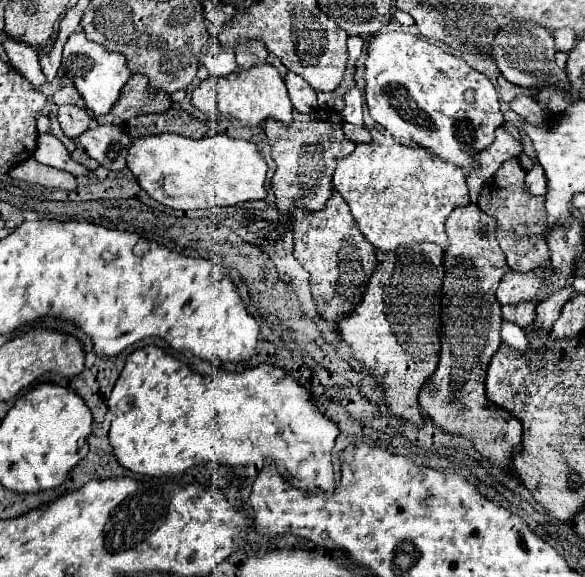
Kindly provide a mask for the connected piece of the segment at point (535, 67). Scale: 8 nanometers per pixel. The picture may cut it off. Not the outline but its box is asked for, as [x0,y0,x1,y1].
[491,21,563,87]

